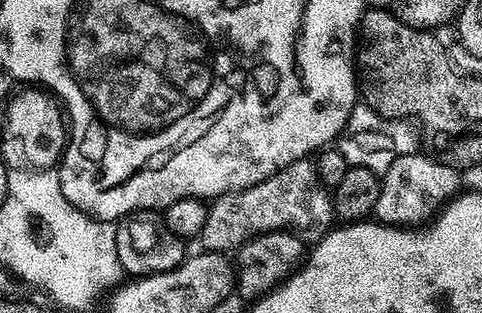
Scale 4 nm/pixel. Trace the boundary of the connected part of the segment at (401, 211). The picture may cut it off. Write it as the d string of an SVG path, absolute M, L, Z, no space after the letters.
M406 150L398 154L395 162L391 162L389 169L383 173L379 199L375 201L373 211L373 216L380 223L398 226L420 225L434 215L433 200L448 202L458 195L462 187L462 173L450 164L443 164L436 158L426 156L416 156L413 150Z

